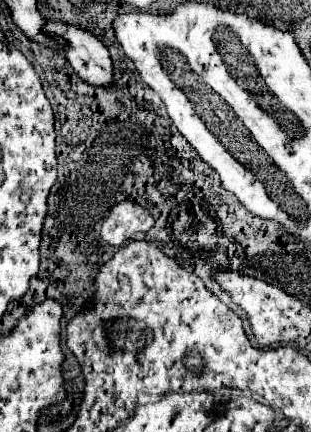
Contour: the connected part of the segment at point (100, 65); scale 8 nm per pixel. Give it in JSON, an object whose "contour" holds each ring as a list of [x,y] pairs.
{"contour":[[[47,19],[47,23],[43,25],[43,33],[67,41],[67,45],[61,51],[83,81],[95,87],[111,85],[113,65],[109,51],[103,45],[103,41],[99,41],[89,29]]]}

